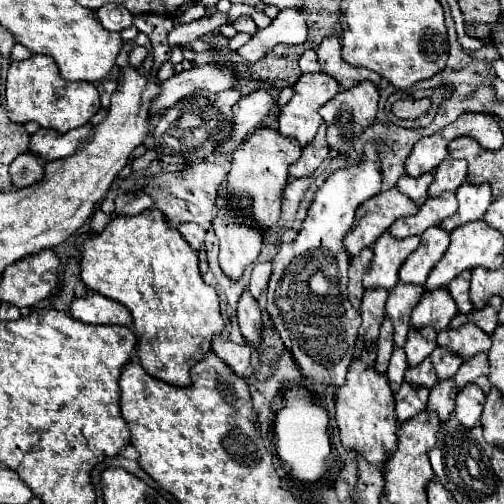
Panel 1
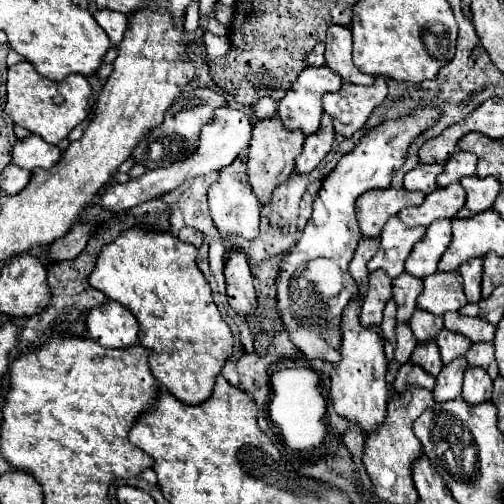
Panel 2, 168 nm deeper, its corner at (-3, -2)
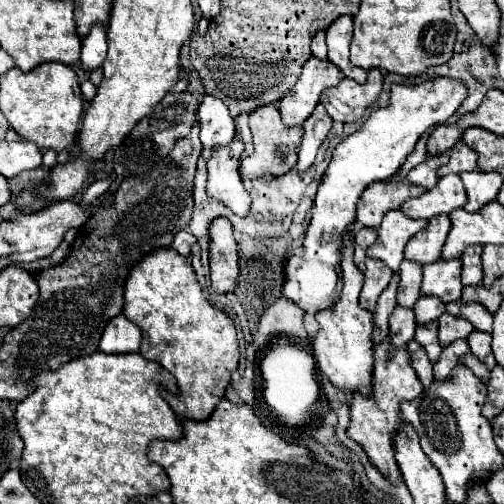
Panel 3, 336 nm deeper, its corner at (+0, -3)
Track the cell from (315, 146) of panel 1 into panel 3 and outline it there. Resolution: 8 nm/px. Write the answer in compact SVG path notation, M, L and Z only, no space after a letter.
M319 103L315 107L315 111L311 113L311 117L303 123L303 129L305 129L305 135L303 135L303 141L301 141L301 149L299 149L299 161L297 161L297 169L301 171L307 171L313 161L315 161L315 155L321 147L321 143L325 141L325 137L329 135L331 131L331 117L327 115L325 107Z

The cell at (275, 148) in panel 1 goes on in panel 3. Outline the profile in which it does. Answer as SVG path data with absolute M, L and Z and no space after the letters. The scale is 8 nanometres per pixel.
M265 105L265 107L255 109L249 117L249 127L251 127L251 133L253 133L255 151L253 151L251 157L247 157L247 165L245 165L245 159L241 161L239 173L241 173L243 179L259 179L259 177L265 177L265 175L279 177L279 175L285 175L289 169L295 167L301 137L303 137L303 127L285 127L281 123L279 109L275 105Z

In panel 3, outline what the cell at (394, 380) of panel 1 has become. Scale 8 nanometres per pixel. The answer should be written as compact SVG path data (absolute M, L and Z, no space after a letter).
M395 307L395 311L393 311L391 317L389 317L389 343L391 343L389 355L391 355L395 349L405 347L405 345L413 339L415 329L417 329L417 323L415 323L413 309Z

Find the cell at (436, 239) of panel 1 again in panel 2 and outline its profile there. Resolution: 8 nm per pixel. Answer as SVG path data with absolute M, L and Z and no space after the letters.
M442 218L436 220L428 226L426 236L414 244L408 260L406 260L406 270L412 276L426 278L438 270L438 260L446 252L450 244L450 220Z

